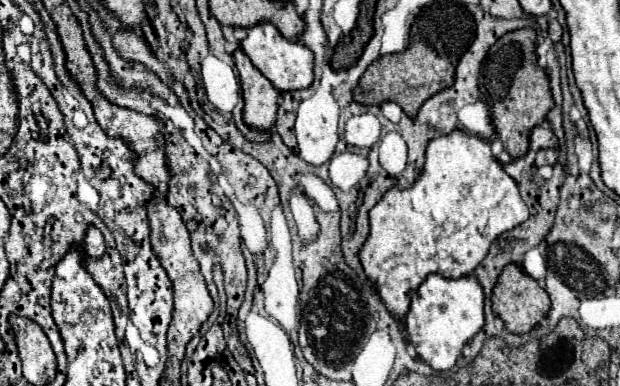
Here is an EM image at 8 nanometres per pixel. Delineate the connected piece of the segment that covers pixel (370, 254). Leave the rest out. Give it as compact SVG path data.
M460 129L448 135L434 137L426 149L426 163L420 177L410 189L392 187L370 211L370 235L360 249L360 261L370 279L378 281L378 295L388 311L402 319L410 309L410 297L420 283L430 275L464 277L472 273L486 257L498 235L510 231L528 219L528 207L520 197L518 183L504 171L504 165L492 155L490 141L478 135L468 135Z

